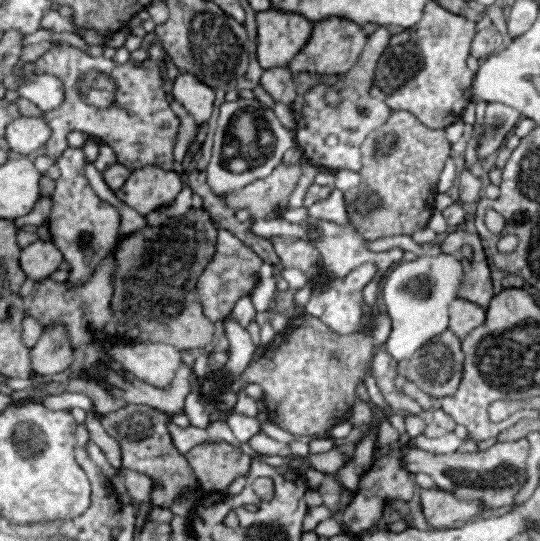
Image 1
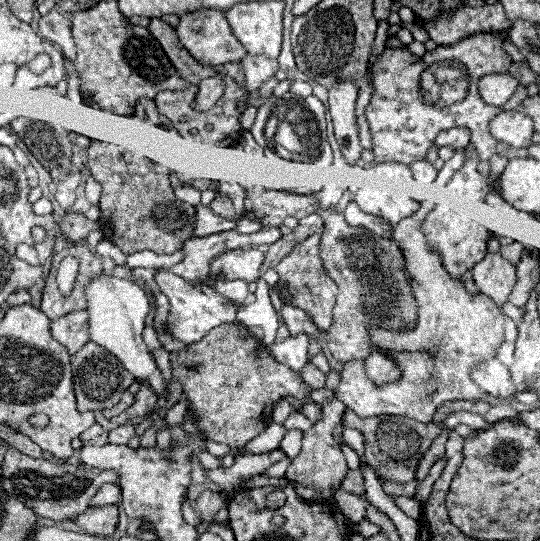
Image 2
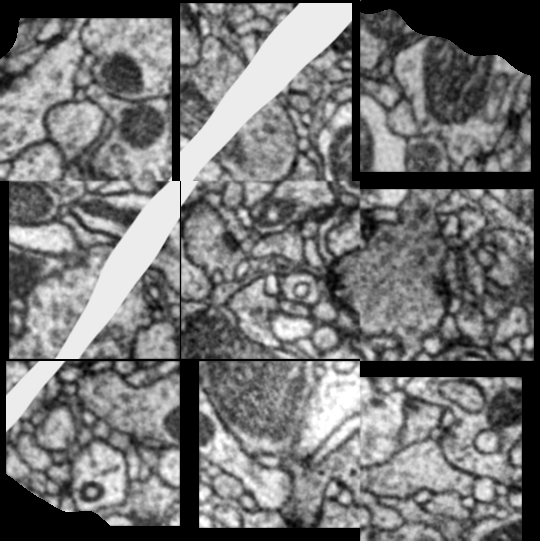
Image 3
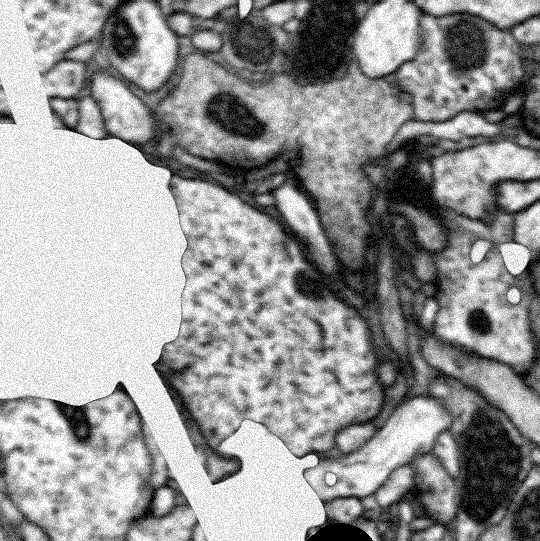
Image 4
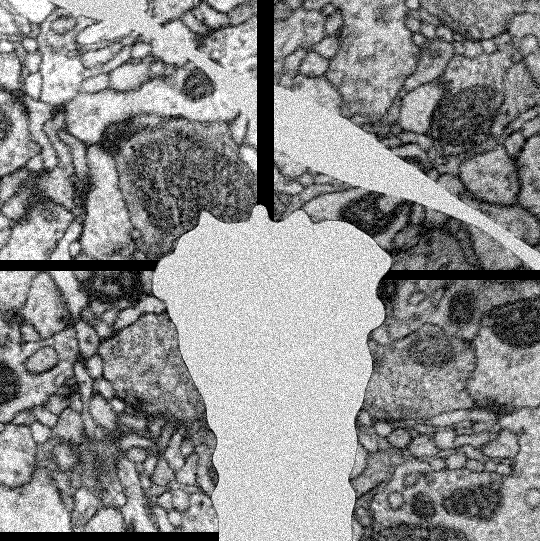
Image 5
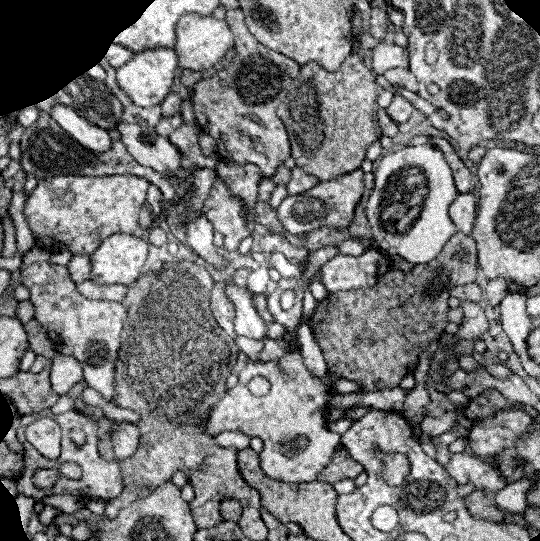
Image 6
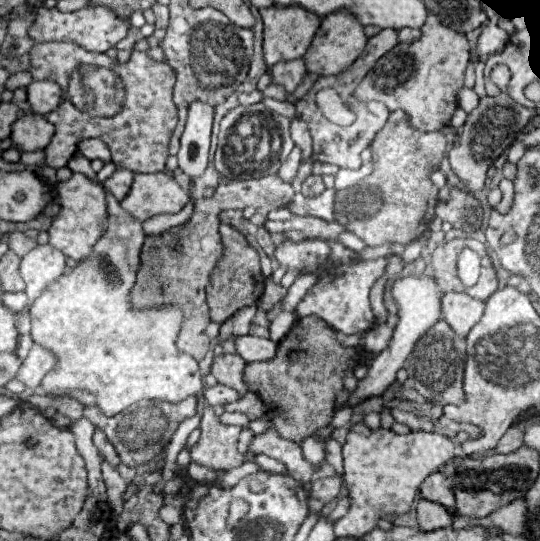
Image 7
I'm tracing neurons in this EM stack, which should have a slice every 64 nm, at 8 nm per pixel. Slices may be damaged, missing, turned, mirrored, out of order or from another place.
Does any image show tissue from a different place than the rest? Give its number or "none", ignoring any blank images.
4

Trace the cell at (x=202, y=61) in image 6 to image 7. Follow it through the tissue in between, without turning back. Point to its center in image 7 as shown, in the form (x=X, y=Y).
(x=341, y=40)

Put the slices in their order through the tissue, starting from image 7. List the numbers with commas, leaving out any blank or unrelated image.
7, 2, 1, 5, 3, 6

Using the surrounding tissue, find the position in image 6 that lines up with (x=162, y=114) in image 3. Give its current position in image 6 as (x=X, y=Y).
(x=283, y=80)

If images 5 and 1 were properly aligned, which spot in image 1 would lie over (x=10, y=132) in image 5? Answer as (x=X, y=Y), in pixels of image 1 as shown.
(x=41, y=423)

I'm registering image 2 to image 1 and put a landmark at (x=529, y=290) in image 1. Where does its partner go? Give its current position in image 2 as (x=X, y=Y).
(x=5, y=307)

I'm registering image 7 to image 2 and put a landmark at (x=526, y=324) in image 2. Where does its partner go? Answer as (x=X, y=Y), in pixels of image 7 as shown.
(x=8, y=307)

